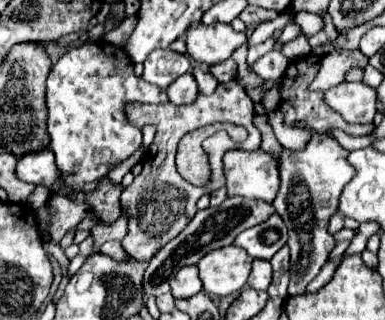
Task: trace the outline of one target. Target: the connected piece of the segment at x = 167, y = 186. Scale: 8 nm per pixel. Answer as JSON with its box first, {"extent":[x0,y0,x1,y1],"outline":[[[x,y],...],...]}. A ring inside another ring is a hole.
{"extent":[122,79,260,261],"outline":[[[232,79],[228,83],[220,83],[218,89],[212,95],[200,95],[194,103],[190,105],[174,105],[174,103],[160,103],[160,105],[148,105],[148,103],[130,103],[124,107],[126,119],[134,127],[144,127],[144,125],[154,125],[156,127],[156,137],[150,147],[150,151],[142,159],[142,173],[132,181],[130,187],[122,191],[122,207],[128,209],[130,213],[130,227],[128,235],[122,239],[122,249],[130,259],[140,259],[148,261],[166,241],[170,241],[174,235],[178,235],[188,223],[190,217],[196,213],[196,201],[204,193],[212,193],[220,187],[224,187],[224,171],[222,171],[222,155],[230,149],[244,149],[244,151],[256,151],[260,149],[260,133],[252,125],[254,117],[254,105],[250,103],[250,97],[246,91]],[[220,119],[228,119],[228,123],[238,123],[246,127],[248,139],[244,143],[234,143],[228,135],[216,135],[210,139],[210,167],[212,167],[212,181],[208,187],[194,187],[188,181],[184,181],[178,171],[176,171],[176,149],[178,141],[186,135],[192,133],[204,125],[218,123]]]}

